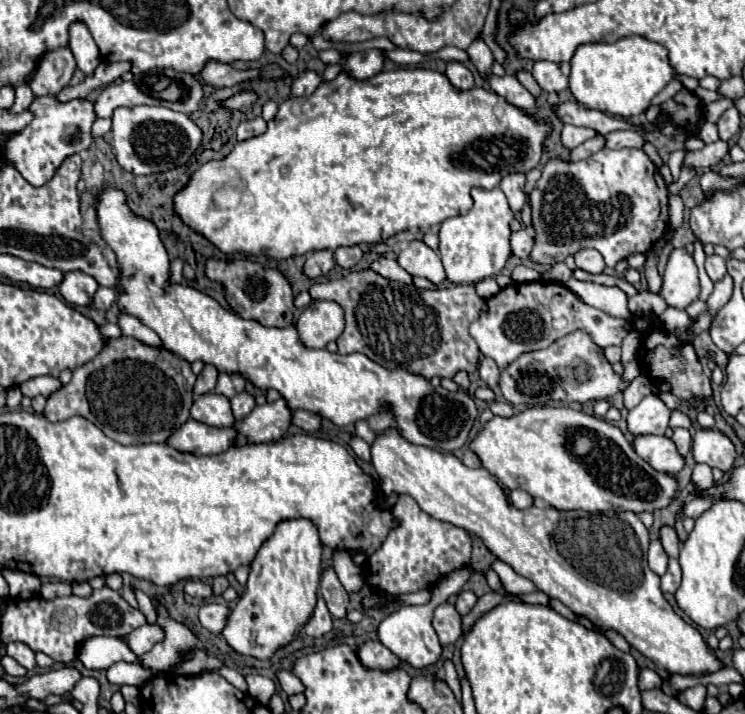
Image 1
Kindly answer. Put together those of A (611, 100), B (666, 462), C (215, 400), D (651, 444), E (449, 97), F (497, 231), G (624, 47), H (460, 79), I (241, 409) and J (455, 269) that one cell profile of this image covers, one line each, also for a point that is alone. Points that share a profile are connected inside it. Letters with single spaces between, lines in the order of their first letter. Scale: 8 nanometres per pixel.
A G
B D
C
E
F J
H
I

